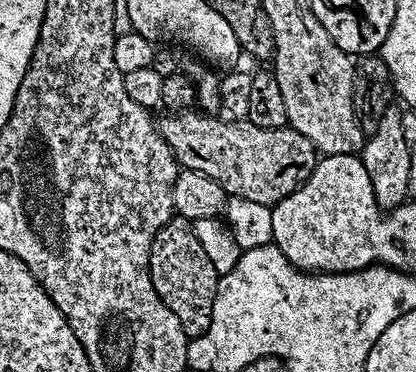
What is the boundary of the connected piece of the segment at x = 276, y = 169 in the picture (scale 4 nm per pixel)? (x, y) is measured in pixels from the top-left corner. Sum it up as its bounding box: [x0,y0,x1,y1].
[160,109,318,207]

